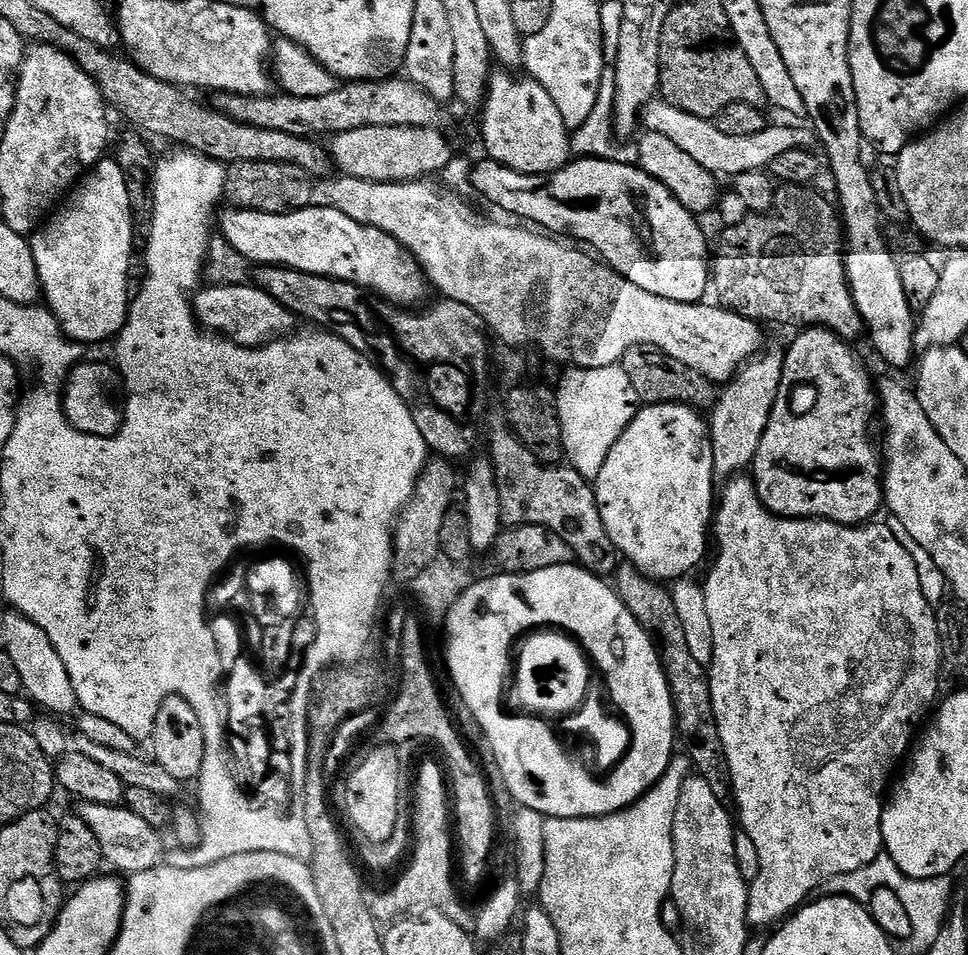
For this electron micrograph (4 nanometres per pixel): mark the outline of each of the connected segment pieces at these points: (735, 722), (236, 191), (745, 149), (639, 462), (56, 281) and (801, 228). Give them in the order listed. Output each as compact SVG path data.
M748 492L734 493L732 509L721 520L719 517L715 525L714 540L720 543L720 553L716 556L716 565L708 581L703 581L702 587L714 638L712 663L708 672L708 685L712 691L712 717L716 719L720 748L724 752L724 763L728 769L730 796L733 801L736 799L738 824L742 832L754 842L760 863L759 870L750 880L748 923L753 929L771 929L793 915L813 895L811 892L819 884L827 885L835 876L850 875L867 867L882 852L884 839L880 823L885 801L880 800L880 795L888 784L892 767L903 758L908 743L909 748L913 743L912 735L916 727L925 723L937 703L942 657L941 639L936 625L937 613L922 594L918 566L914 566L914 558L906 554L902 542L894 538L887 523L868 522L863 526L849 526L836 524L833 520L781 518L772 515L759 496Z
M238 162L227 165L228 177L224 180L224 192L233 209L262 214L282 214L300 212L303 208L313 207L313 177L305 168L293 164L276 162Z
M653 102L645 108L642 124L647 131L657 132L670 138L670 142L674 142L678 150L694 158L698 166L702 166L717 177L735 178L747 172L767 169L780 154L795 149L798 144L795 134L788 128L767 126L760 133L752 136L732 135L723 133L712 120L702 120L697 116L691 116L678 110L672 104L663 102Z
M665 402L661 405L649 404L647 406L641 407L639 411L637 411L635 418L633 418L633 420L630 422L630 426L622 434L622 438L620 438L610 450L610 454L608 455L606 462L602 466L602 470L596 476L596 479L594 481L596 504L598 507L600 507L600 517L602 518L602 522L604 523L604 529L606 530L606 534L612 540L612 547L616 549L617 553L619 553L619 555L623 557L623 559L627 561L627 563L633 564L633 566L638 569L639 572L643 572L645 576L649 577L649 579L657 582L675 582L681 578L687 577L689 574L692 574L692 571L694 571L695 568L703 562L704 555L706 555L708 552L708 540L710 544L710 529L713 527L714 524L714 516L712 520L712 484L714 485L714 477L716 471L714 470L714 458L712 457L712 437L710 435L710 428L709 425L705 423L705 421L704 424L702 421L700 421L700 416L698 413L695 412L695 410L697 411L695 407L692 407L693 409L687 407L690 406L684 402L676 402L673 404Z
M114 158L98 161L59 212L56 225L48 233L37 231L30 240L43 299L48 299L47 307L69 341L100 344L111 336L119 337L130 311L128 275L132 272L134 229L122 166Z
M804 186L781 187L776 193L775 204L768 212L763 215L750 214L740 224L723 229L720 264L724 268L732 268L736 275L728 288L726 304L731 311L739 312L747 320L819 326L852 342L859 332L865 331L866 325L852 300L852 290L844 275L846 237L842 231L842 221L831 199L828 201L826 197L808 191L812 190Z

